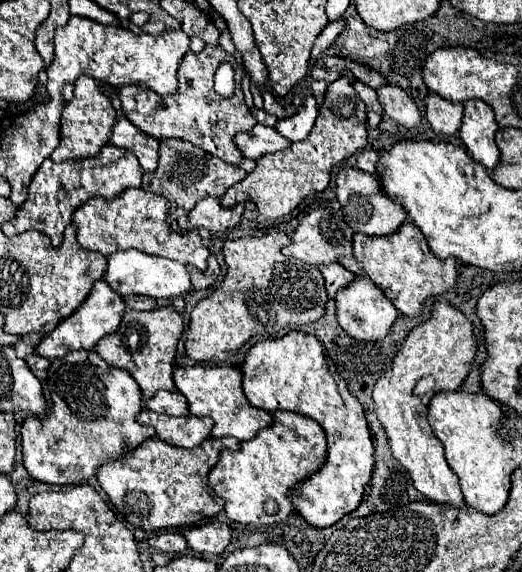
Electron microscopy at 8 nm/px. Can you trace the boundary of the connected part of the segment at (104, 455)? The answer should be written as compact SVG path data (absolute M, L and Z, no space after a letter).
M77 350L53 360L47 368L47 386L51 404L45 418L41 420L37 416L29 416L21 426L23 464L27 472L39 482L55 486L75 486L87 482L95 476L95 470L101 464L121 458L127 450L133 450L147 438L155 436L153 428L137 424L137 414L143 408L139 384L131 378L129 372L109 366L95 350Z

